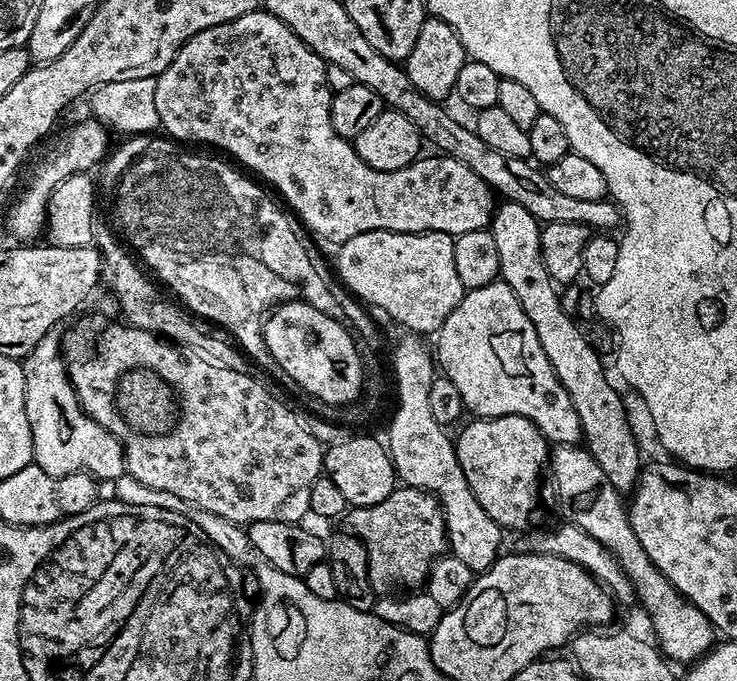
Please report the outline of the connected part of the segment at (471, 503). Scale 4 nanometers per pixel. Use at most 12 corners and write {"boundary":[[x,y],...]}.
{"boundary":[[415,335],[392,352],[386,447],[401,485],[425,488],[451,555],[472,573],[502,529],[474,498],[434,420],[434,356]]}

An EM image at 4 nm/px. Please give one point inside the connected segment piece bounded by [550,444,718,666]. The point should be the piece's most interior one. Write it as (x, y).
(583, 493)

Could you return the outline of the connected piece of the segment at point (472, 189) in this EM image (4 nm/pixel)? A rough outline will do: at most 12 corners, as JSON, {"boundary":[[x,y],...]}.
{"boundary":[[263,10],[155,77],[160,128],[273,184],[313,237],[455,238],[494,193],[443,154],[379,172],[324,60]]}

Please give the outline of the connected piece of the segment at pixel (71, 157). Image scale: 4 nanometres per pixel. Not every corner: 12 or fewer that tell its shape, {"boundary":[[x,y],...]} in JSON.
{"boundary":[[95,118],[76,124],[36,164],[8,212],[20,242],[41,239],[48,199],[108,152]]}

